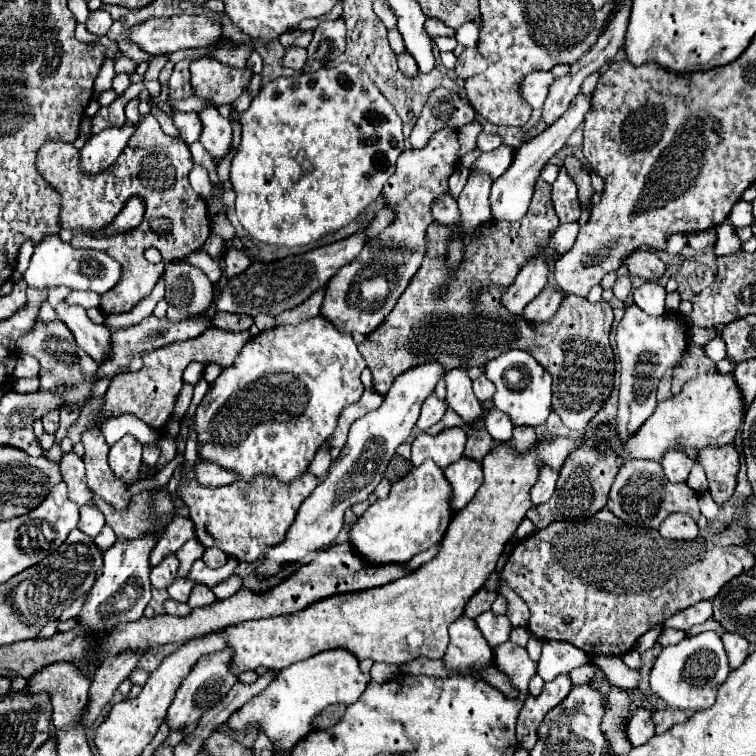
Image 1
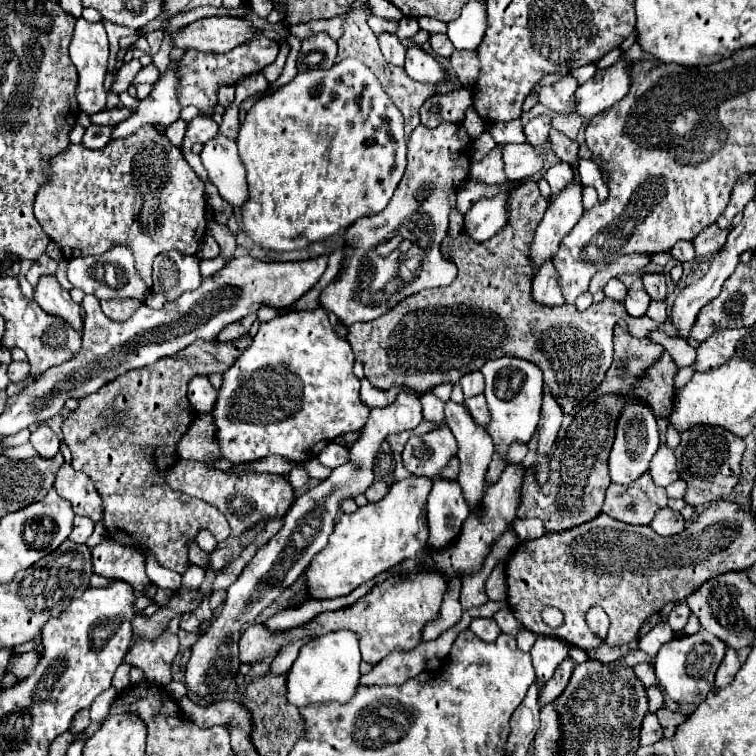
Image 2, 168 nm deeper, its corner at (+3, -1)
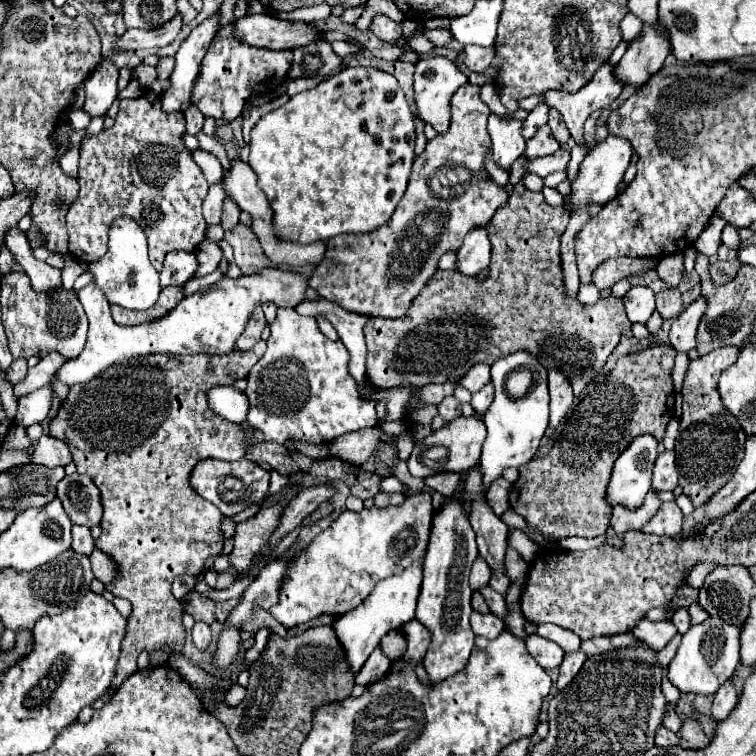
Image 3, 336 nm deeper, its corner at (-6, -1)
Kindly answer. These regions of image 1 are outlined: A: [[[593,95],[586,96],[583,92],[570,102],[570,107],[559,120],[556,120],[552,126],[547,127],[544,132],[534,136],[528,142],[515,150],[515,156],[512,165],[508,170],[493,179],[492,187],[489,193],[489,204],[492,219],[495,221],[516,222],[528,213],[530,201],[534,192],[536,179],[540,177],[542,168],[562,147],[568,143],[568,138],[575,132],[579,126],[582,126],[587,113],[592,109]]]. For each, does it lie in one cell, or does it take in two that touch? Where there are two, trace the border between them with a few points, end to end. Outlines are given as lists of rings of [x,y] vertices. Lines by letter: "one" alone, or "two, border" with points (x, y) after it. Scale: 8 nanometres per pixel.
A: one

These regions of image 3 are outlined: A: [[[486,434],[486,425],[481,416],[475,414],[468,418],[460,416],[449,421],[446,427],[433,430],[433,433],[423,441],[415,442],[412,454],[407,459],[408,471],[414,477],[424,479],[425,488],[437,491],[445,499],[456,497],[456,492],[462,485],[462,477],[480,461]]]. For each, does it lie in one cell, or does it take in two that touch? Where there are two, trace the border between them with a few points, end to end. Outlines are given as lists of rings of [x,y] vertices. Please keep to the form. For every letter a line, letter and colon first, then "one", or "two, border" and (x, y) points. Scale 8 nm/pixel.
A: two, border (462, 476), (457, 472), (437, 472), (424, 479)

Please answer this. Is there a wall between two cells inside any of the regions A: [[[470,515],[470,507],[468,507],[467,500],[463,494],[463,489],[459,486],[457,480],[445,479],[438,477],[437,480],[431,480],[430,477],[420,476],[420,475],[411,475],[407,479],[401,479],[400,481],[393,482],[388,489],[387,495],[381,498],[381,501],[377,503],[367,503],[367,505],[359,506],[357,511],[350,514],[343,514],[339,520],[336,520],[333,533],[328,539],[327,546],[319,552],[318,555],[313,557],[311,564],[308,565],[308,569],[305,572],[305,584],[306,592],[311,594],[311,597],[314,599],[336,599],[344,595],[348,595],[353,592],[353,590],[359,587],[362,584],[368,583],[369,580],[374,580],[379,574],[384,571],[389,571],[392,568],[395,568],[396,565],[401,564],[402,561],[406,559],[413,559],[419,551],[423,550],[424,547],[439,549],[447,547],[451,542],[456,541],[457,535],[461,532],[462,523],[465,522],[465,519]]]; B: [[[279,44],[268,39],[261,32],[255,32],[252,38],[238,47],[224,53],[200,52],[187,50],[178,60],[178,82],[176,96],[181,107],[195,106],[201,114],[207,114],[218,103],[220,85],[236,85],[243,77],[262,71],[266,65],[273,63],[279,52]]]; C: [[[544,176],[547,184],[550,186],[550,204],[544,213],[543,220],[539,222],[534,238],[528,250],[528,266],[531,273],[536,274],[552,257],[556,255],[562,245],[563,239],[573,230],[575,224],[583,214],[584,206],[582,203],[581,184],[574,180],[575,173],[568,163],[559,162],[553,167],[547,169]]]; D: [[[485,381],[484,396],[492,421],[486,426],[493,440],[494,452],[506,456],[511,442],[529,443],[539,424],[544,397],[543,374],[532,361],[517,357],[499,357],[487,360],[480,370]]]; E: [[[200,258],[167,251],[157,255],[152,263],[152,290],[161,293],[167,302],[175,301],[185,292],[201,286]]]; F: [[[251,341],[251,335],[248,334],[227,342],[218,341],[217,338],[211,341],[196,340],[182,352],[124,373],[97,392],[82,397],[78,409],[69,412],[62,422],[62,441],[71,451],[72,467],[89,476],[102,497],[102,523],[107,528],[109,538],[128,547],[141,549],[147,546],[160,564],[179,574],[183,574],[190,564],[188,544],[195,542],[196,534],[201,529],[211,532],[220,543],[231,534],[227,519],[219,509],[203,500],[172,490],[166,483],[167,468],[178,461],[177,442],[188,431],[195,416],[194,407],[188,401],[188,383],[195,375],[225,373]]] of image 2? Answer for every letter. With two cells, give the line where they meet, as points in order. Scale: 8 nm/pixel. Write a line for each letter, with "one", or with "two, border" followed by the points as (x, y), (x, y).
A: two, border (434, 480), (428, 492), (425, 508), (429, 528), (427, 545)
B: one
C: two, border (573, 179), (562, 191), (550, 201)
D: one
E: one
F: one

